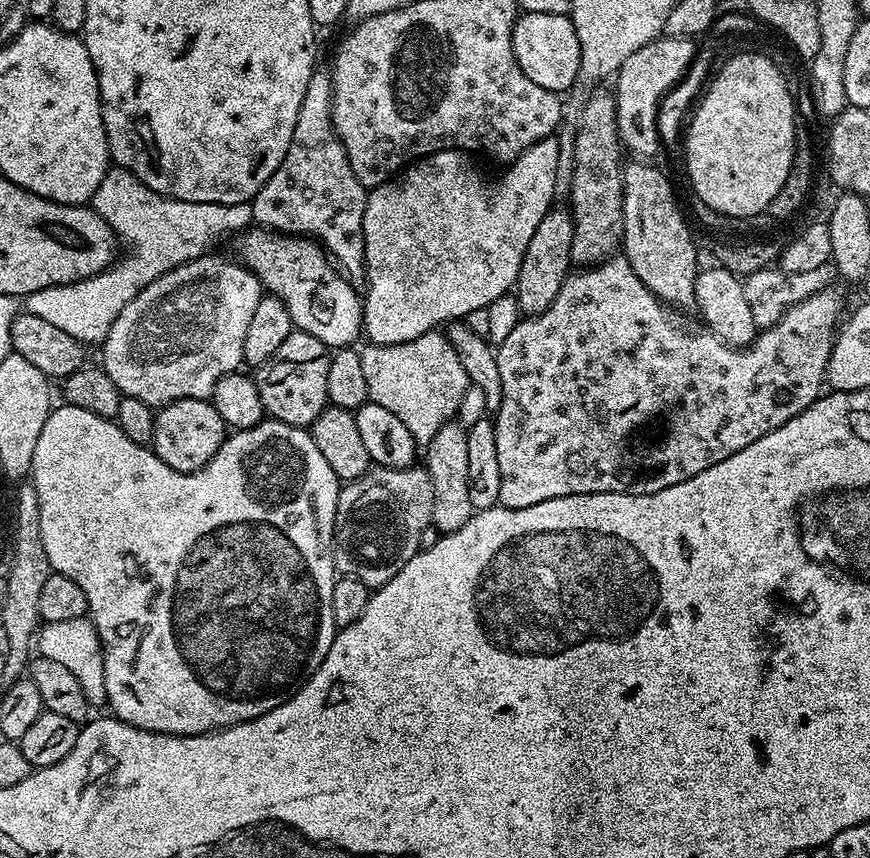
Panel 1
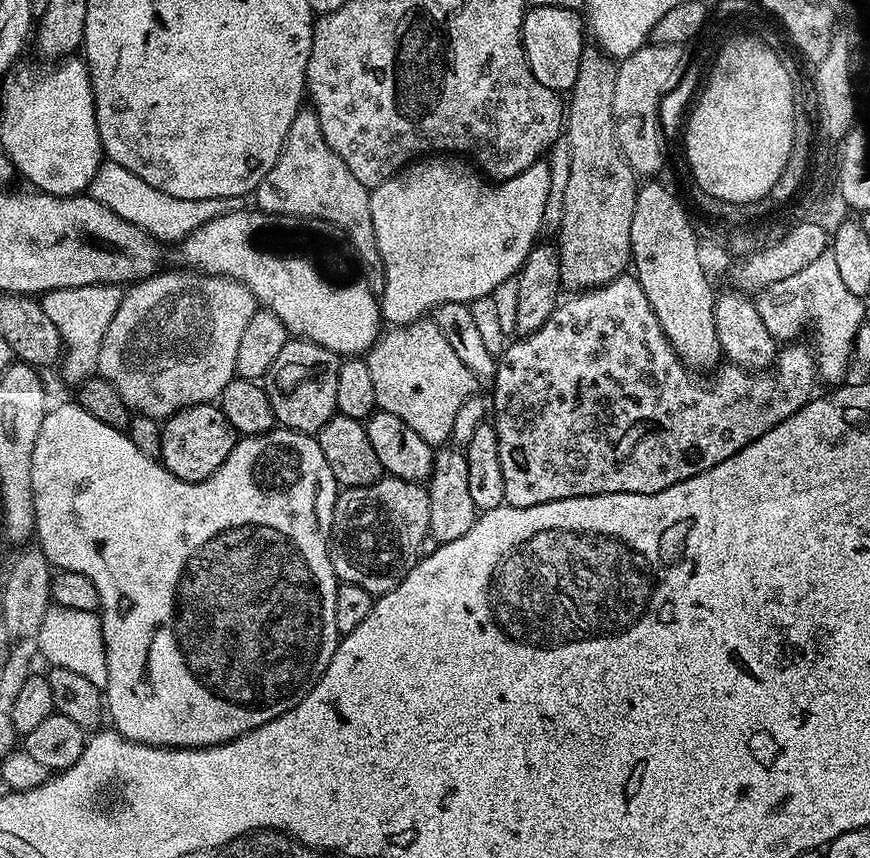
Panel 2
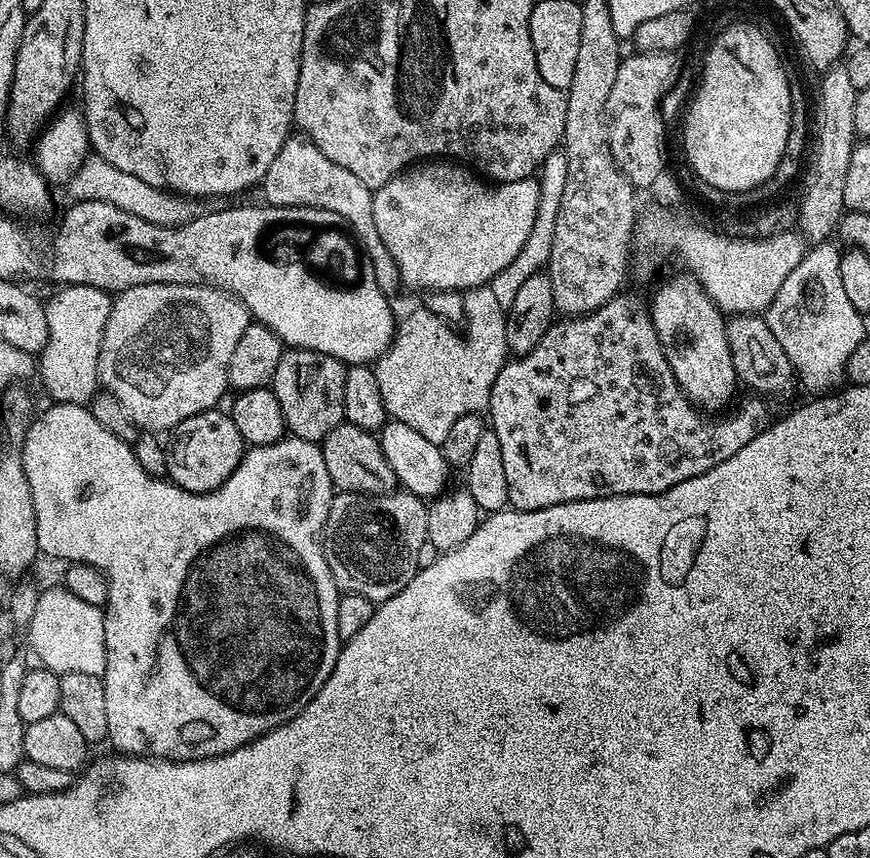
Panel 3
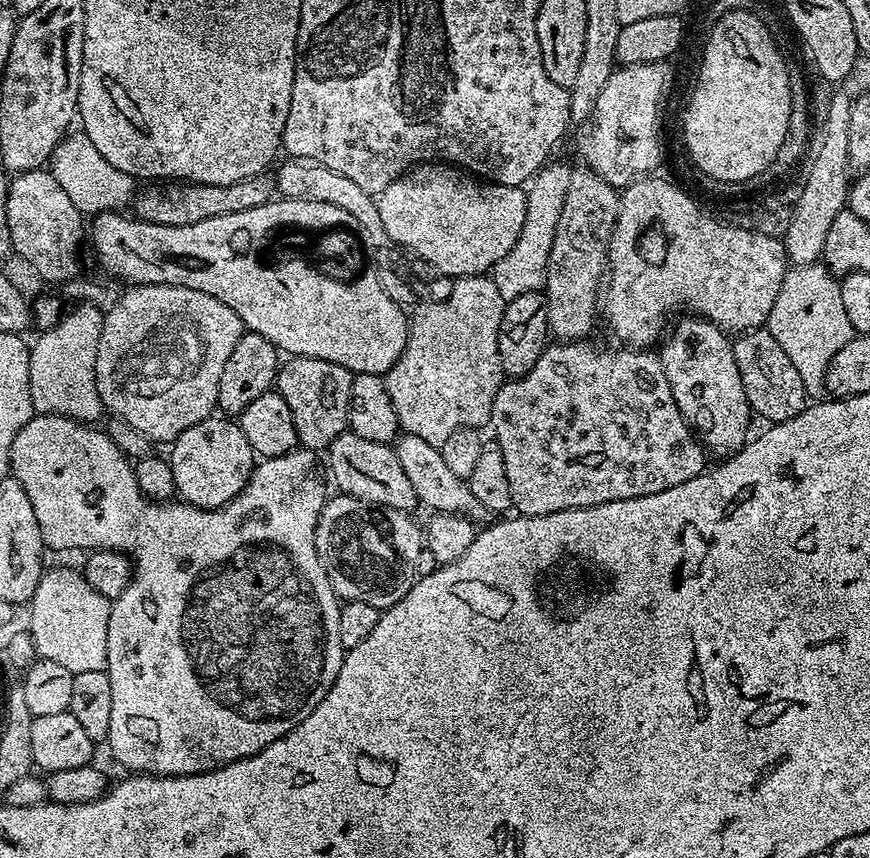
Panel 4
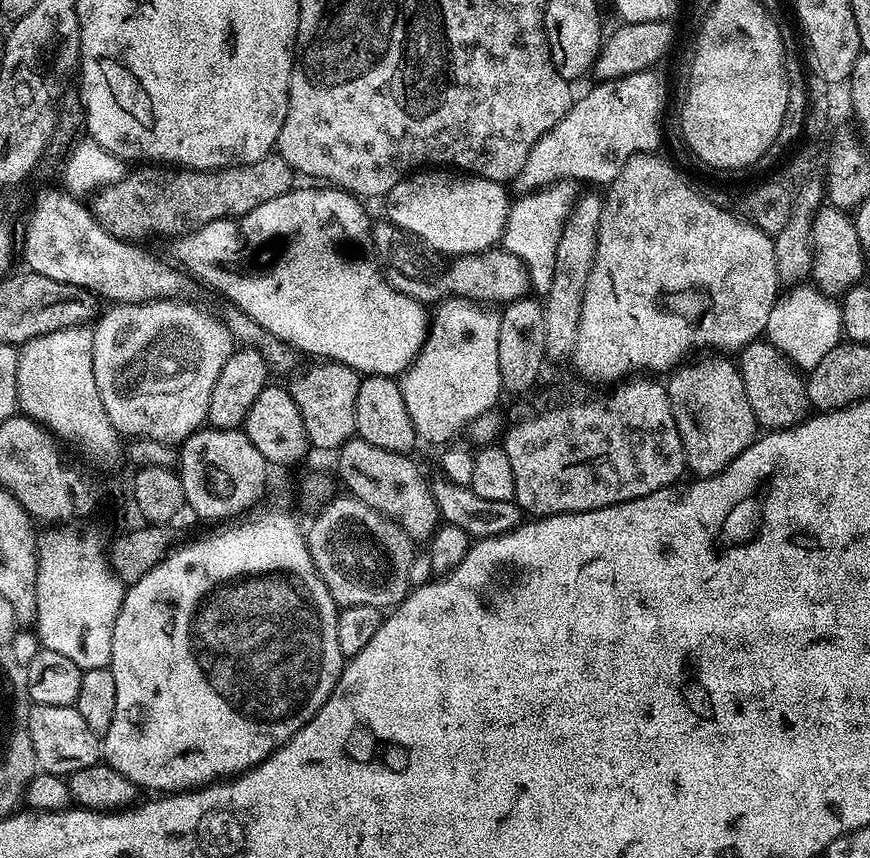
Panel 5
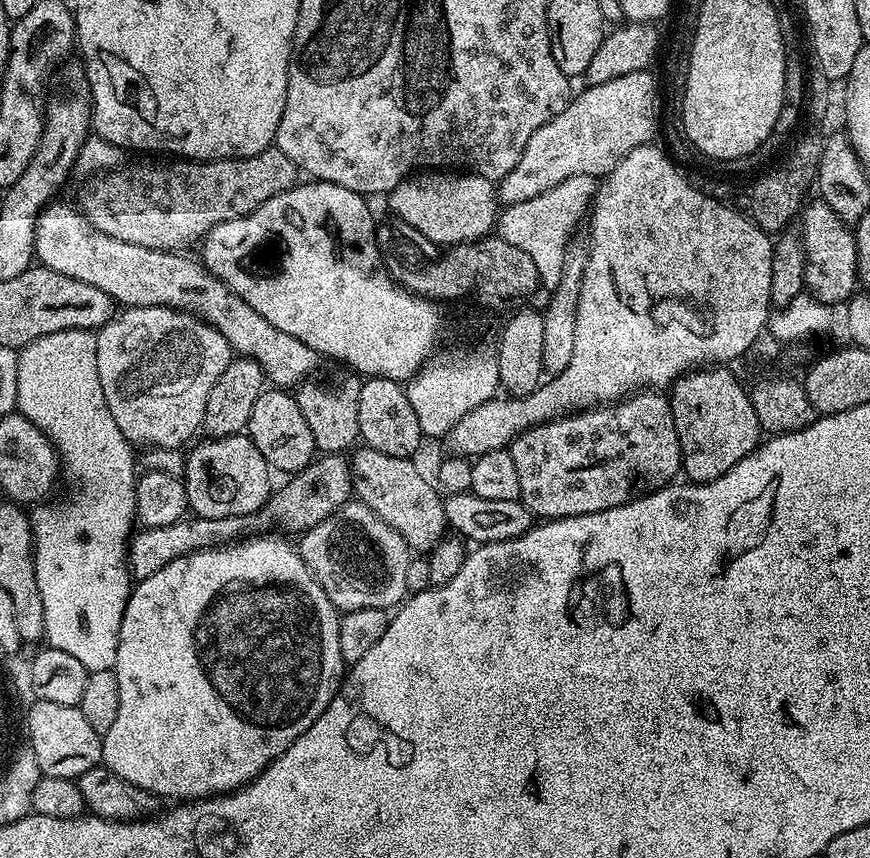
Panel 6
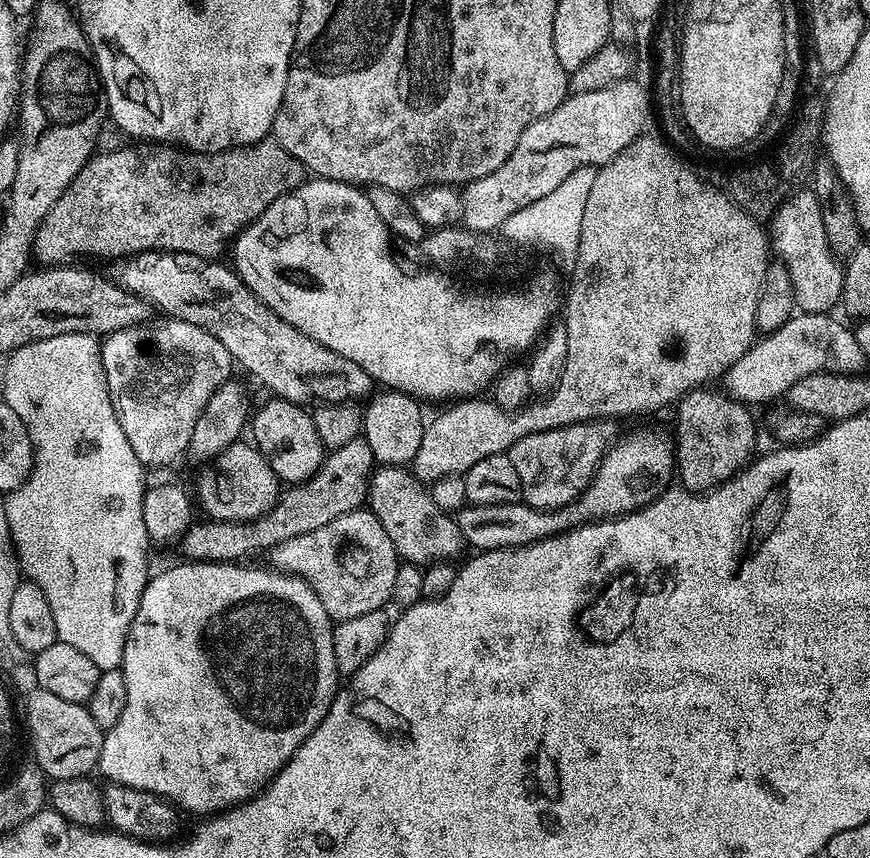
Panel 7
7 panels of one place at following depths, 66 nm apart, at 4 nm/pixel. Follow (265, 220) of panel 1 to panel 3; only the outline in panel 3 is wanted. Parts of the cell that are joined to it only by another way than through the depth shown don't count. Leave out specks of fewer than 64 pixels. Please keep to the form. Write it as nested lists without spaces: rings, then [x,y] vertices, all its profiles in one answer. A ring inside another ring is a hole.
[[[303,134],[289,135],[282,146],[278,158],[270,162],[270,170],[266,170],[262,181],[265,205],[273,208],[317,208],[318,210],[334,210],[334,214],[342,214],[344,224],[352,227],[351,235],[370,263],[370,271],[378,282],[382,294],[395,297],[396,291],[401,291],[400,271],[394,262],[390,250],[378,238],[378,226],[374,226],[374,206],[372,205],[373,189],[367,188],[350,170],[338,166],[338,162],[330,162],[318,146],[309,142]]]

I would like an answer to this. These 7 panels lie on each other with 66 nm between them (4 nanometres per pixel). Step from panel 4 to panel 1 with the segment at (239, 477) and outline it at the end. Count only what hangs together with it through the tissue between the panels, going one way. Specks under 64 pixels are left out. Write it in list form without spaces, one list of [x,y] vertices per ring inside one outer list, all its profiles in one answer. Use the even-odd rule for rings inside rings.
[[[182,398],[166,404],[155,413],[150,447],[166,466],[179,472],[196,472],[210,462],[226,438],[222,414],[214,410],[211,399]]]

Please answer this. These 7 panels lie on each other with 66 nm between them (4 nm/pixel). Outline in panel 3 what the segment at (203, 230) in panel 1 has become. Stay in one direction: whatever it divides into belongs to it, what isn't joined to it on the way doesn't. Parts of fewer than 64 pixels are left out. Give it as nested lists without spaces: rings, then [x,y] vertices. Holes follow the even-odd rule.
[[[90,154],[76,167],[76,173],[66,185],[73,197],[86,200],[105,200],[119,208],[125,208],[130,214],[138,214],[151,224],[161,224],[167,228],[188,223],[201,215],[201,201],[179,194],[165,192],[163,188],[150,186],[150,182],[142,182],[142,178],[134,178],[134,174],[126,174],[126,170],[118,170],[118,166],[110,166],[106,158]],[[74,284],[56,290],[44,304],[48,323],[48,341],[38,353],[38,377],[57,404],[87,405],[98,391],[98,354],[106,318],[110,318],[113,297],[85,284]]]

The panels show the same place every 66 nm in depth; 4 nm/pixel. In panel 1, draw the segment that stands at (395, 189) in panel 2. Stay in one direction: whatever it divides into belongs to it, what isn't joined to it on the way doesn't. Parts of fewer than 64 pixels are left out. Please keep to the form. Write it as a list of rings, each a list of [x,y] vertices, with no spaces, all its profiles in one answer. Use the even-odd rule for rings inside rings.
[[[551,135],[534,142],[530,150],[526,150],[519,158],[512,161],[503,169],[504,172],[497,180],[487,180],[476,169],[471,155],[454,148],[447,148],[429,156],[421,156],[419,160],[408,165],[407,168],[396,173],[387,184],[379,184],[377,188],[368,192],[366,210],[362,218],[364,231],[364,271],[366,273],[366,287],[362,292],[364,305],[363,335],[374,344],[401,344],[422,334],[439,329],[454,320],[464,320],[471,312],[483,313],[495,300],[509,295],[513,291],[518,270],[522,266],[522,258],[526,254],[526,246],[530,246],[530,238],[534,238],[534,230],[538,230],[538,222],[553,207],[557,199],[556,167],[558,166],[558,142],[556,136]]]

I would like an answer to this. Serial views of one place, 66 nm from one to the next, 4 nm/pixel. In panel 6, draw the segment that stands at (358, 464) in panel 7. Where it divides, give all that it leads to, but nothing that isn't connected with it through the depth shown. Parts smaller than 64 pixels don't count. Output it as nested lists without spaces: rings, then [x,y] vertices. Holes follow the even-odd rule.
[[[324,454],[308,465],[302,472],[287,477],[284,485],[263,504],[254,514],[245,516],[227,516],[226,518],[206,518],[193,515],[183,518],[176,524],[162,528],[147,528],[137,531],[128,541],[126,563],[133,581],[139,582],[150,578],[150,574],[158,574],[162,566],[174,562],[180,556],[188,556],[192,552],[201,552],[207,548],[227,546],[245,538],[264,534],[271,524],[281,524],[288,532],[303,534],[308,529],[318,526],[326,518],[340,511],[343,504],[353,499],[352,465],[343,455]]]

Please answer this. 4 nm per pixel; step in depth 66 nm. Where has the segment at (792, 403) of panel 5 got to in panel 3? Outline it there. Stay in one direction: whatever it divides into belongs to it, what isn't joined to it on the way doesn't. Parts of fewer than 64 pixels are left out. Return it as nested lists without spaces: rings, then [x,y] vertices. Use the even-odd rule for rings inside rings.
[[[736,314],[727,321],[726,338],[730,342],[730,358],[734,358],[736,379],[761,398],[784,396],[794,388],[794,369],[786,350],[774,338],[767,319],[760,314]]]

